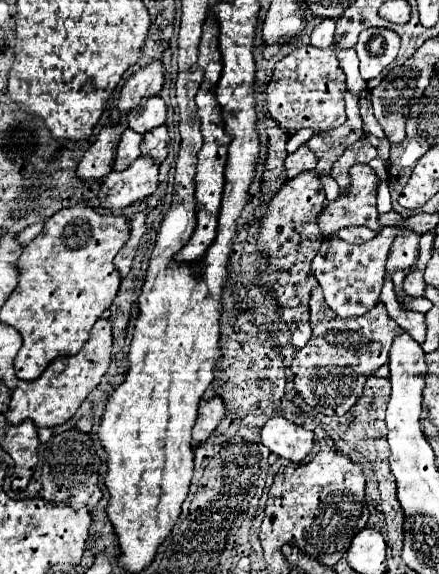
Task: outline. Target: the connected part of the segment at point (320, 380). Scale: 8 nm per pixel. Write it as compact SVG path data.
M319 287L313 291L309 307L313 335L293 359L291 371L295 377L295 389L319 413L343 415L361 397L367 377L387 363L393 337L401 333L401 327L387 315L387 309L381 301L361 317L341 319L333 313L327 315L327 303Z

